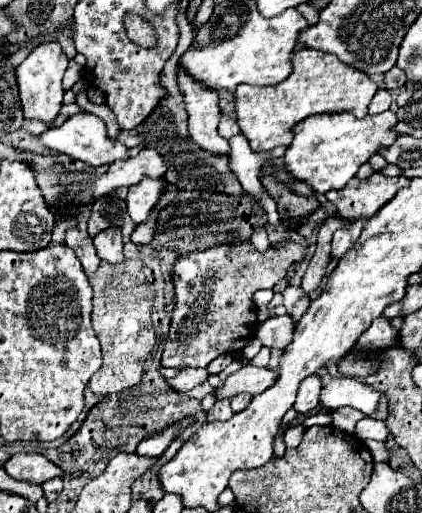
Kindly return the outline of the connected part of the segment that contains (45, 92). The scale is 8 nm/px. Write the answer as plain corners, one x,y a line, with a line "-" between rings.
42,43
38,45
16,69
18,75
18,89
20,89
20,101
24,109
26,119
36,119
46,125
52,125
54,119
60,115
62,101
64,101
64,87
62,77
68,67
68,57
64,55
62,47
58,43

